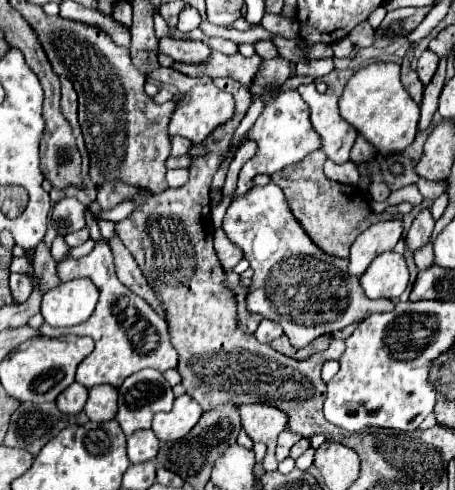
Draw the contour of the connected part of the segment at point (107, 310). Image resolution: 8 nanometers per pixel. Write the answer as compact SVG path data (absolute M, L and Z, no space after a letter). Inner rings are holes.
M98 242L94 250L84 258L60 262L58 276L60 280L90 278L100 292L98 306L86 322L74 328L50 328L50 325L44 323L40 328L42 335L50 337L60 337L60 334L78 334L78 336L94 338L96 348L88 358L80 362L76 370L76 382L84 384L86 388L94 388L98 384L110 384L114 388L120 388L122 382L136 370L154 368L154 370L166 372L170 368L176 368L178 354L174 346L170 344L166 320L118 280L116 270L114 270L112 250L106 242Z

